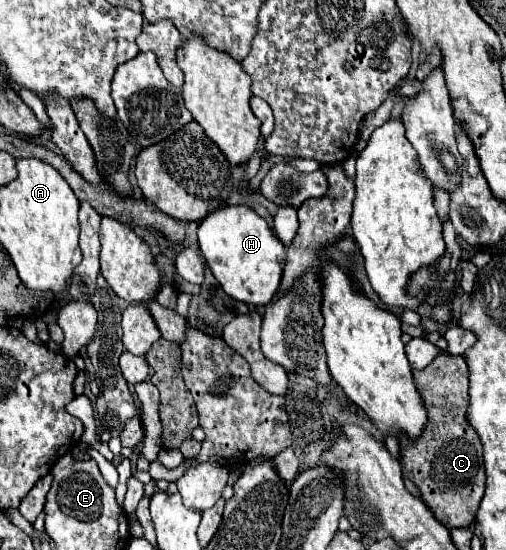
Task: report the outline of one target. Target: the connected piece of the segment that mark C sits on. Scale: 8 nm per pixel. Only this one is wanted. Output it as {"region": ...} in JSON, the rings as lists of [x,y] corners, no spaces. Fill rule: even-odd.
{"region":[[[438,355],[426,369],[414,371],[414,381],[428,409],[428,425],[416,441],[400,441],[402,473],[422,493],[436,519],[452,527],[470,527],[484,495],[482,443],[468,423],[468,367],[462,357]]]}

